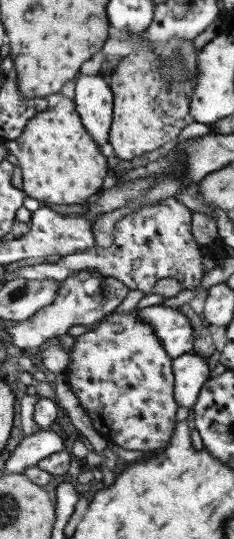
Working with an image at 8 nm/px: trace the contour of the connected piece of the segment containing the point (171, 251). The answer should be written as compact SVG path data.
M168 197L161 200L156 205L141 208L138 212L127 214L119 220L113 231L113 244L109 247L95 245L89 250L71 253L62 256L58 263L49 263L44 261L31 262L17 269L19 278L28 278L29 280L51 280L64 281L69 275L80 270L95 271L103 276L116 278L127 285L130 290L139 289L143 293L150 293L151 288L161 278L176 278L187 290L193 290L205 276L206 270L203 268L202 256L203 245L199 245L193 235L191 235L191 216L192 213L187 206L178 202L174 197Z

